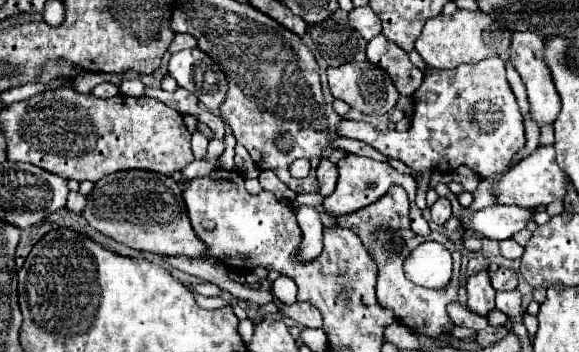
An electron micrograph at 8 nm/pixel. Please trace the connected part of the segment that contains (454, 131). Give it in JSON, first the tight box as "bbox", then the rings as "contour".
{"bbox":[338,55,526,179],"contour":[[[494,55],[488,57],[476,65],[460,65],[456,69],[428,69],[424,75],[424,81],[420,89],[412,95],[414,99],[414,115],[410,129],[404,133],[390,131],[380,135],[372,125],[362,123],[362,121],[342,121],[338,125],[338,133],[342,137],[350,139],[360,139],[374,149],[378,149],[382,155],[396,157],[402,163],[406,163],[414,171],[452,171],[460,165],[470,167],[476,171],[482,179],[492,177],[500,173],[512,159],[512,155],[524,147],[526,143],[526,133],[524,133],[524,117],[520,113],[518,101],[510,89],[510,83],[506,79],[506,69],[502,57]]]}

